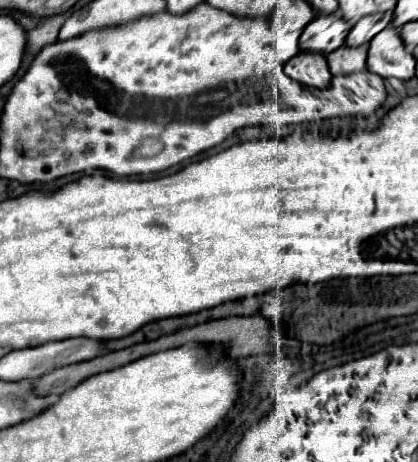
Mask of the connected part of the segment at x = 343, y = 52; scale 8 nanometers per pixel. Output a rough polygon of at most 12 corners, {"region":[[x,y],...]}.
{"region":[[367,45],[325,55],[331,75],[365,71]]}

